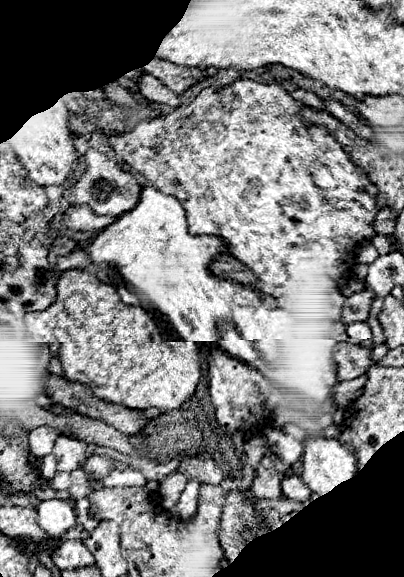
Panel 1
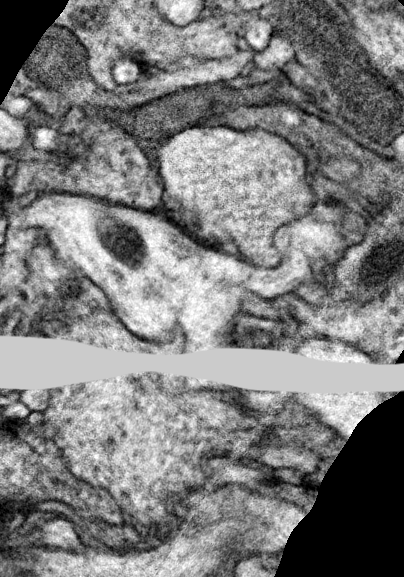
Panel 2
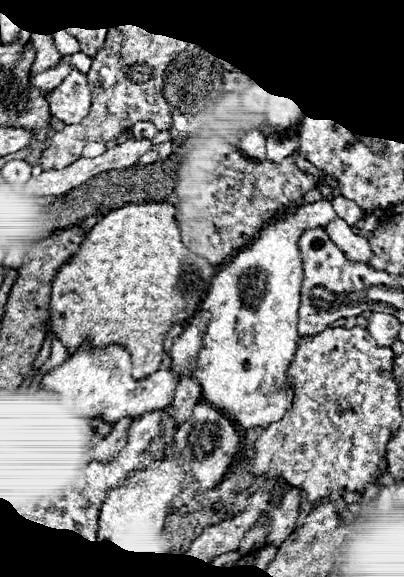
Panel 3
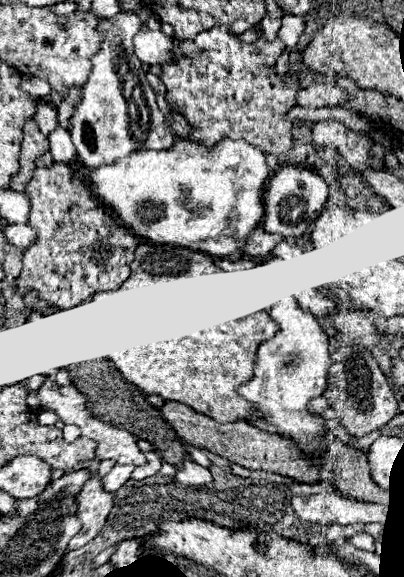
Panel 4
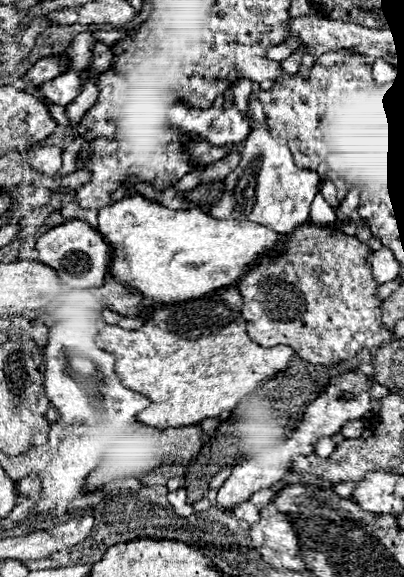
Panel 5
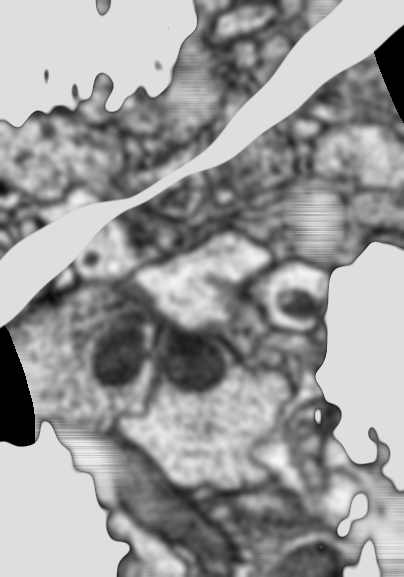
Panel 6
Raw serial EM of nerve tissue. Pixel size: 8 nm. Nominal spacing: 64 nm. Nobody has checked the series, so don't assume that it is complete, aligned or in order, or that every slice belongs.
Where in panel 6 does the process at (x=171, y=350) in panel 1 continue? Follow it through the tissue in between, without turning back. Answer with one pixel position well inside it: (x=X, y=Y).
(x=209, y=403)

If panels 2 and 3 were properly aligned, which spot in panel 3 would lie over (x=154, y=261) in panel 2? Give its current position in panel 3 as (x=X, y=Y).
(x=237, y=309)

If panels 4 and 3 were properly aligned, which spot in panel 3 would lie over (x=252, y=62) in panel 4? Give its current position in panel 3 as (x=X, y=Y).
(x=357, y=440)

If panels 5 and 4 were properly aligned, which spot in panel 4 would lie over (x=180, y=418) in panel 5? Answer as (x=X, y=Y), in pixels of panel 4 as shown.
(x=197, y=399)

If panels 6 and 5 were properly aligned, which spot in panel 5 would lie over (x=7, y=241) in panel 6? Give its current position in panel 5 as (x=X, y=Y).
(x=349, y=203)

